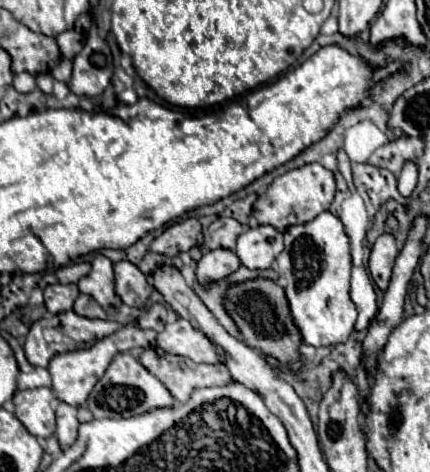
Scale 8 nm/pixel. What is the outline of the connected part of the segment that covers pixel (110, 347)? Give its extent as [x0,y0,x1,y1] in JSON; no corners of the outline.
[48,321,156,407]

